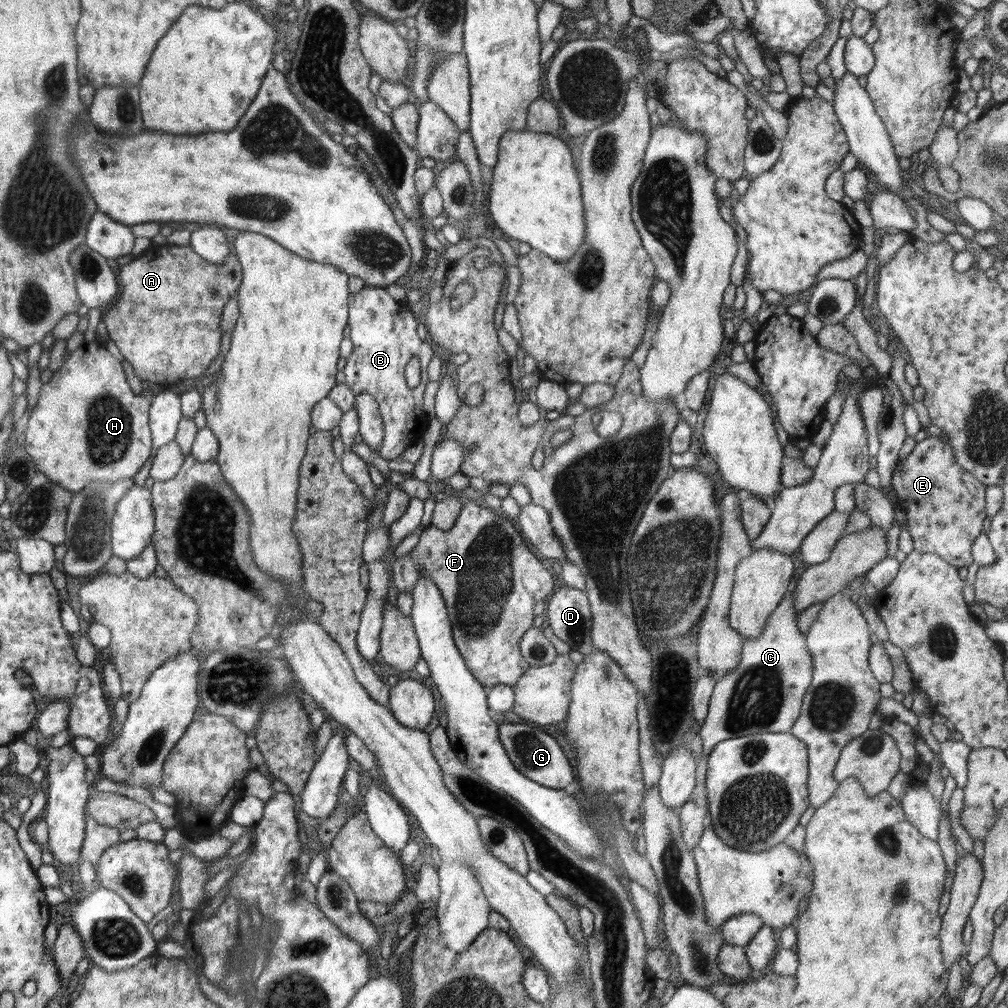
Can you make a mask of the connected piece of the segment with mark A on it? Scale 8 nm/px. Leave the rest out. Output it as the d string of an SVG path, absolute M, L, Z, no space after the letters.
M167 242L165 245L153 245L150 250L144 251L139 256L134 257L133 261L122 266L120 276L124 285L124 293L112 305L103 309L102 320L106 324L109 338L114 340L125 360L132 364L138 378L141 378L142 381L148 380L148 382L153 382L164 388L170 388L171 385L178 385L185 379L201 378L204 372L208 370L210 363L220 354L220 340L223 335L223 330L221 329L222 312L228 299L236 294L241 285L243 270L236 254L230 253L222 266L216 266L198 256L189 245L180 246Z

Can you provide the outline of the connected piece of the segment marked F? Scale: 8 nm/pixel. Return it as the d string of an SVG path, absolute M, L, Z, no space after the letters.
M466 502L451 530L444 532L431 525L419 535L420 541L412 552L393 562L394 590L398 595L412 594L422 576L434 582L444 599L456 648L474 678L486 688L497 684L516 686L518 679L530 668L521 656L519 642L532 627L534 605L552 595L556 577L530 552L523 536L514 529L514 523L480 502Z

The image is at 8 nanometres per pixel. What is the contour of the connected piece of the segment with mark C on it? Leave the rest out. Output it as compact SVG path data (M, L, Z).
M786 594L770 614L762 634L756 638L746 638L740 664L716 681L709 700L705 723L697 732L704 744L704 752L710 754L717 742L755 735L763 732L790 733L802 708L802 698L811 685L813 666L807 650L805 635L798 628L797 612L794 608L794 594Z

